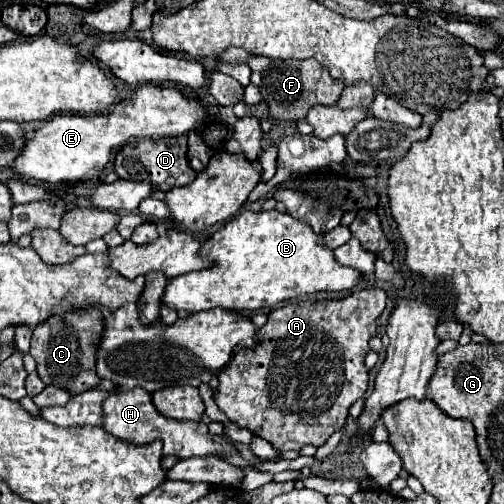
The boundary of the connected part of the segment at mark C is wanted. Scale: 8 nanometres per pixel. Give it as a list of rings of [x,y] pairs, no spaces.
[[[75,308],[61,314],[51,314],[47,320],[39,322],[31,338],[31,356],[37,362],[37,374],[47,386],[59,386],[69,394],[81,394],[95,388],[101,378],[95,370],[97,346],[105,328],[103,312],[93,308]]]

